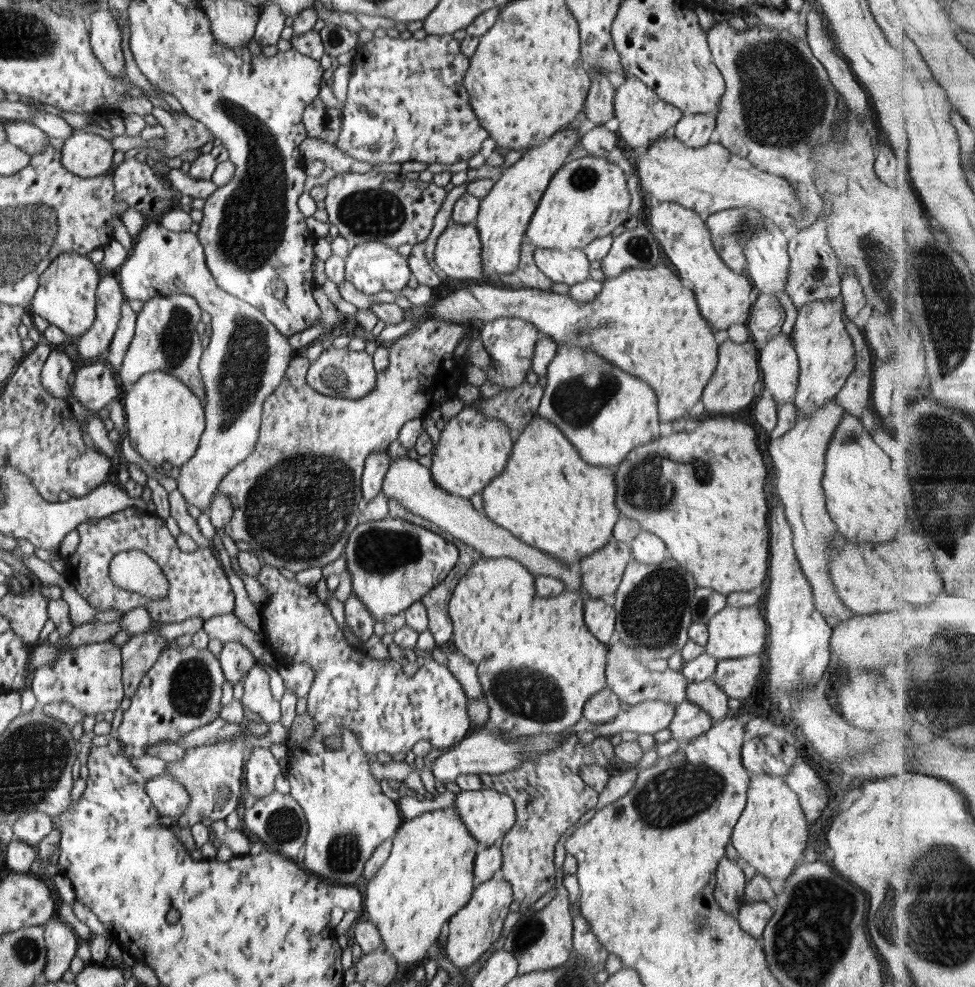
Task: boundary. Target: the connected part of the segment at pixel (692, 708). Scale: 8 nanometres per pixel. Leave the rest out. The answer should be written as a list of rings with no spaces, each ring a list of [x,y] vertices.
[[[686,699],[675,706],[675,715],[668,729],[672,731],[672,739],[685,745],[712,728],[713,723],[713,718],[700,705]]]

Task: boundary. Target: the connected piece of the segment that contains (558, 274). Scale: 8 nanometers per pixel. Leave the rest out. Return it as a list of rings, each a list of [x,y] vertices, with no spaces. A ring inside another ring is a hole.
[[[535,247],[533,255],[538,270],[554,282],[562,282],[562,284],[568,284],[571,287],[590,278],[590,264],[583,249],[568,249],[566,251]]]

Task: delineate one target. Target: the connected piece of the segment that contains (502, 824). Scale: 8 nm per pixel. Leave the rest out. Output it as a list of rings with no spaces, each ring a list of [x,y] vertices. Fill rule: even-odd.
[[[461,790],[454,806],[470,834],[488,846],[499,842],[516,820],[514,801],[497,790]]]

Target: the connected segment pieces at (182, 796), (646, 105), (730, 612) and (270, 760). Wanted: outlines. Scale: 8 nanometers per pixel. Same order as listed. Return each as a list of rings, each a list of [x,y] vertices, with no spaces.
[[[164,772],[151,778],[145,784],[145,789],[160,816],[168,816],[171,821],[182,816],[189,807],[189,792],[170,773]]]
[[[626,76],[625,81],[618,87],[613,98],[615,117],[620,123],[618,134],[631,148],[648,148],[658,138],[662,138],[668,128],[678,124],[683,112],[674,105],[664,102],[650,87],[634,76]]]
[[[726,606],[720,610],[706,624],[708,628],[708,643],[705,653],[715,659],[726,660],[742,658],[748,655],[761,655],[766,644],[766,622],[758,606],[748,606],[744,608],[734,608]]]
[[[253,744],[245,761],[246,782],[249,793],[258,798],[274,791],[274,780],[280,774],[278,759],[269,748],[260,748]]]

